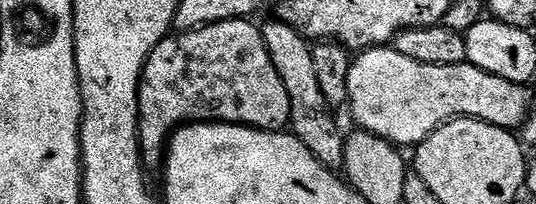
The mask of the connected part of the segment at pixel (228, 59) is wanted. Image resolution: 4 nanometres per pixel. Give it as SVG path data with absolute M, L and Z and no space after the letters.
M231 19L207 23L193 31L170 33L150 53L140 78L140 92L138 93L138 134L140 134L140 157L144 160L145 168L159 168L166 158L168 140L173 131L190 123L234 123L237 127L255 127L258 131L284 131L292 122L290 113L290 96L286 94L286 85L282 85L282 77L278 77L278 69L274 69L274 61L270 61L270 53L266 49L266 41L262 37L260 27L252 24L248 19Z

